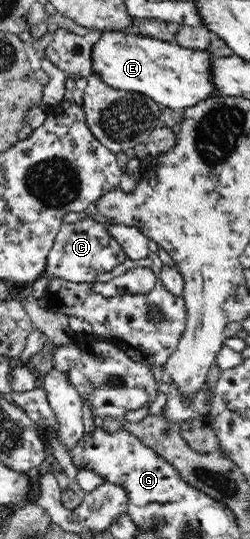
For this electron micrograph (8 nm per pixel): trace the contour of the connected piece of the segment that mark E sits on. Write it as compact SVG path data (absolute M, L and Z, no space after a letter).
M123 30L100 32L93 46L93 73L115 90L140 92L174 111L221 96L213 80L213 58L207 50L195 51L157 38L124 34Z

